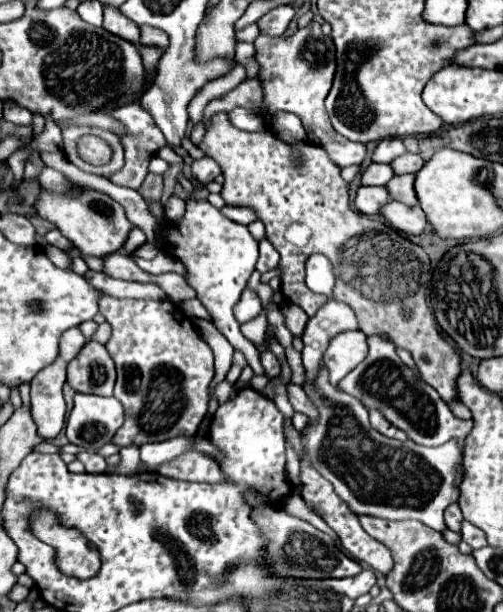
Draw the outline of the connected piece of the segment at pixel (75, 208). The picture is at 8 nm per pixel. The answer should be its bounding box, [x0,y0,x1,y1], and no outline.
[35,185,133,257]

